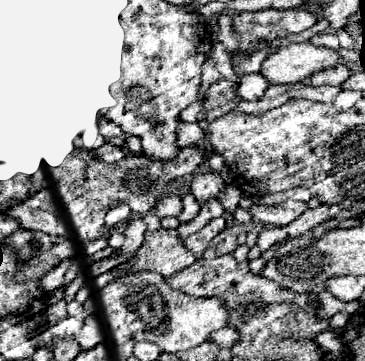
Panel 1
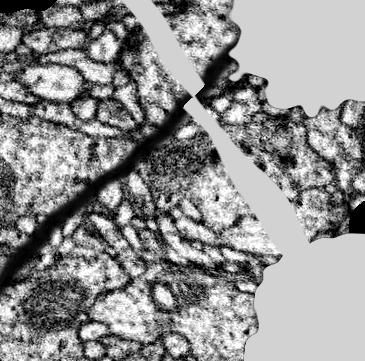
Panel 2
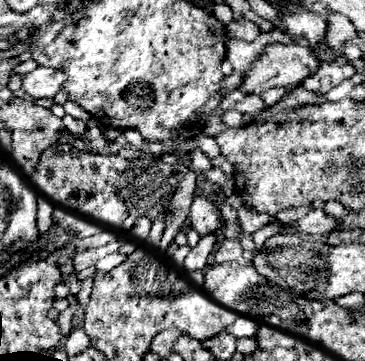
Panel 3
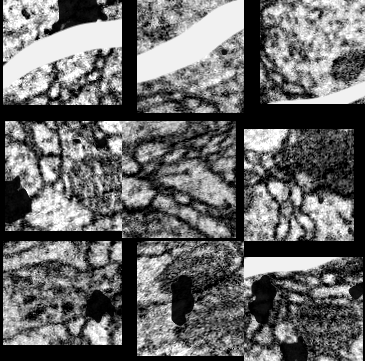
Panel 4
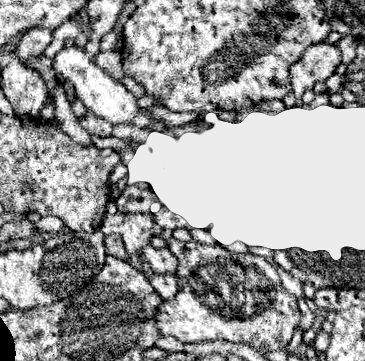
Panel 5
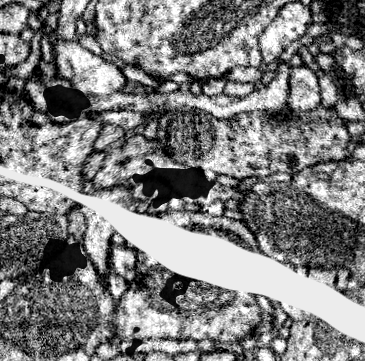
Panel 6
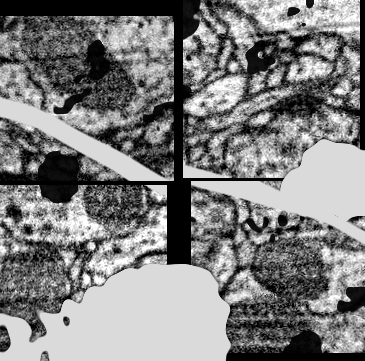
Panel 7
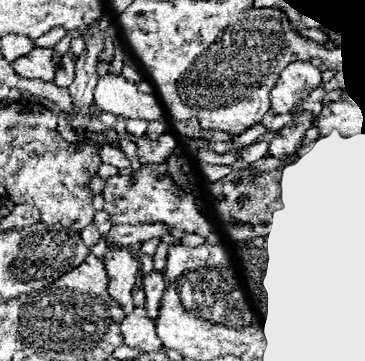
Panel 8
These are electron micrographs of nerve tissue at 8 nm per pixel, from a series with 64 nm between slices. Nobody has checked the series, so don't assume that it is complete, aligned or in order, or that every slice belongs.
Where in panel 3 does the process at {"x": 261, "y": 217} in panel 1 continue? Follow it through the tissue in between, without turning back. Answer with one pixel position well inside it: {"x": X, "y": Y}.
{"x": 317, "y": 222}

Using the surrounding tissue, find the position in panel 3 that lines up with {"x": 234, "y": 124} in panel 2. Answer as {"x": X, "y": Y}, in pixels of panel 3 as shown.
{"x": 98, "y": 152}

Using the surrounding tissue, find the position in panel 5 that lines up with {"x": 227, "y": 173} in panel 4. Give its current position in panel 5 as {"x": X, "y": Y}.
{"x": 110, "y": 67}

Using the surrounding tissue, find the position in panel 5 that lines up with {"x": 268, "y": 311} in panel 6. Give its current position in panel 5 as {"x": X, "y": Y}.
{"x": 310, "y": 311}

